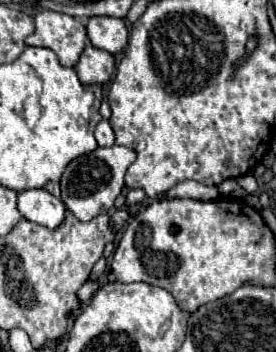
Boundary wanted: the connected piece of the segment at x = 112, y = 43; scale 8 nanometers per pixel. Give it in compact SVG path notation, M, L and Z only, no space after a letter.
M91 16L87 22L87 36L95 48L117 54L125 48L129 32L121 18Z

